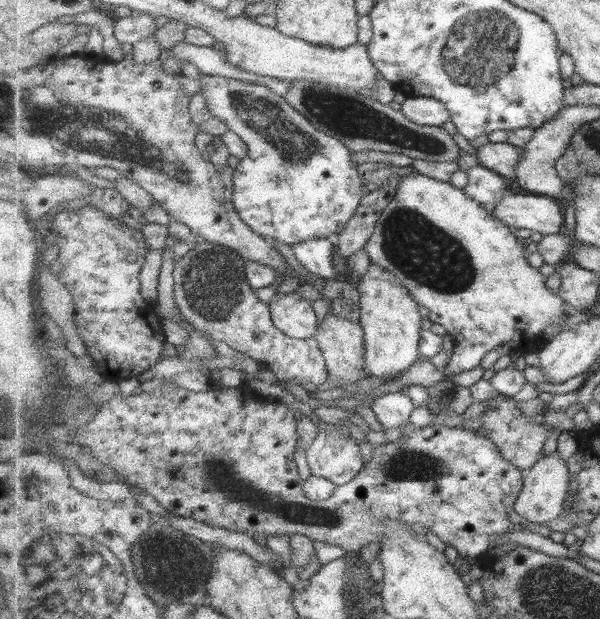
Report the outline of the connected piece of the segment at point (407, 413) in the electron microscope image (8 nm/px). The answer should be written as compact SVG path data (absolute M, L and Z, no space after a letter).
M390 392L374 401L372 410L382 430L405 426L414 412L415 404L408 393Z

